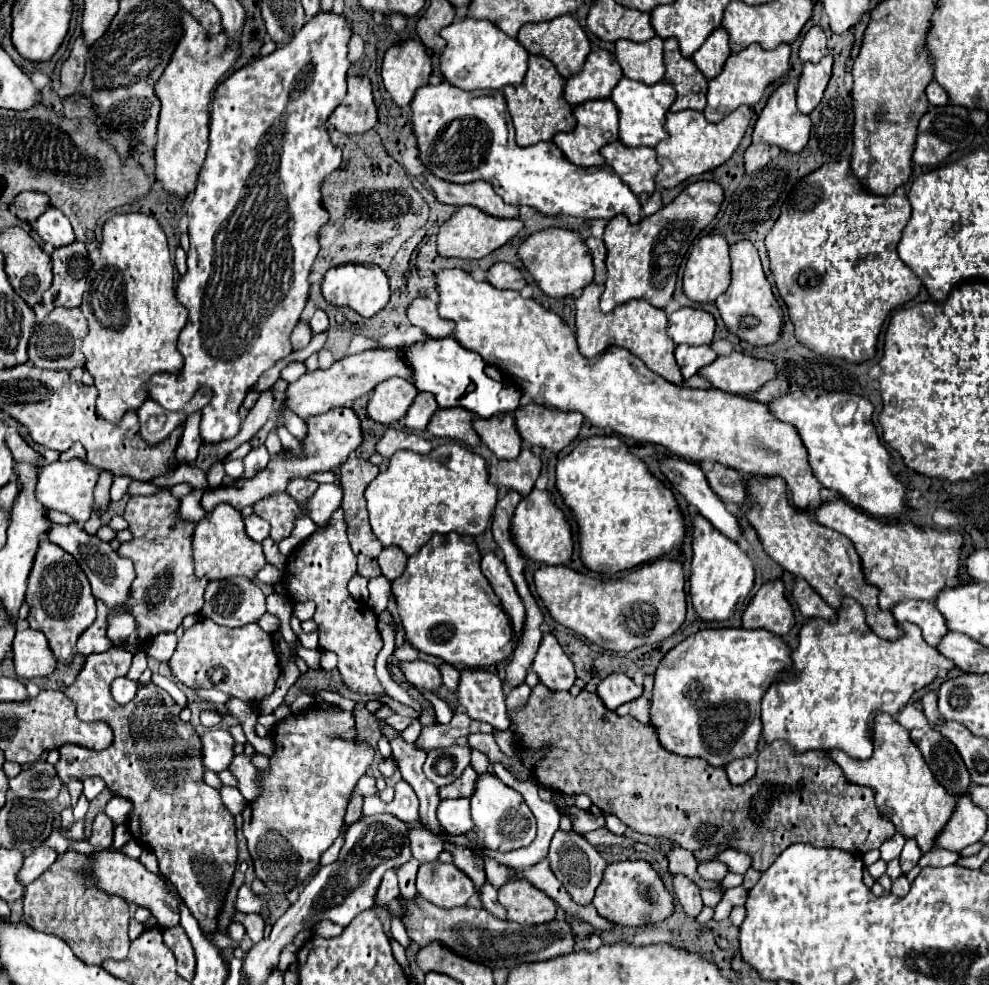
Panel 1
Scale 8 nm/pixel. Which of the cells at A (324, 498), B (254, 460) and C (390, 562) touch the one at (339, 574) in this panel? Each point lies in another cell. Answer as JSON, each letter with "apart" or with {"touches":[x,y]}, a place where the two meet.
{"A":{"touches":[329,520]},"B":"apart","C":"apart"}

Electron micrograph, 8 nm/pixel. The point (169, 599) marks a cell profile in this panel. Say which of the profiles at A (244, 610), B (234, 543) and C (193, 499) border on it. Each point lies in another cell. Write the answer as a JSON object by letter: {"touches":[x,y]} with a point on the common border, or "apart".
{"A":{"touches":[203,598]},"B":{"touches":[192,557]},"C":{"touches":[180,516]}}

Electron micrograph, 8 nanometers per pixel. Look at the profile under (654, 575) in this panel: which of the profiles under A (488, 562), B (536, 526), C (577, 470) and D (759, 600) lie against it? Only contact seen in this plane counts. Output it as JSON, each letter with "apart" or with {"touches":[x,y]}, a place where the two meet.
{"A":"apart","B":{"touches":[552,564]},"C":{"touches":[625,572]},"D":"apart"}

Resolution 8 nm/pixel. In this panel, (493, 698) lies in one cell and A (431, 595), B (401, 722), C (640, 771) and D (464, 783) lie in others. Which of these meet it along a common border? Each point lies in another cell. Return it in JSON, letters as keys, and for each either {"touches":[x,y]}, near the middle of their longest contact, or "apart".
{"A":{"touches":[471,668]},"B":"apart","C":{"touches":[510,720]},"D":"apart"}

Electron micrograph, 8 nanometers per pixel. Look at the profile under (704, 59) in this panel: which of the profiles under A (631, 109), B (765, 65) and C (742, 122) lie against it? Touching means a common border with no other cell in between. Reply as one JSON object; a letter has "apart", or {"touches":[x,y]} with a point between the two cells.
{"A":"apart","B":{"touches":[721,70]},"C":"apart"}

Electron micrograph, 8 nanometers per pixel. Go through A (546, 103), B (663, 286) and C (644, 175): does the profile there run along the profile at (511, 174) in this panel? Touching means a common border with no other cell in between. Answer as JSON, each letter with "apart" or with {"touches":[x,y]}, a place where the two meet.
{"A":{"touches":[531,145]},"B":{"touches":[626,218]},"C":{"touches":[623,181]}}

